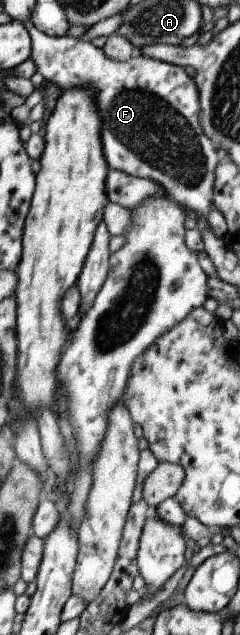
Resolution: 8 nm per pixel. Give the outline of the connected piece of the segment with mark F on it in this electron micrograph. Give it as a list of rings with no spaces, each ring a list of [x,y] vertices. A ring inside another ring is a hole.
[[[26,19],[20,21],[28,33],[31,42],[30,60],[36,72],[50,83],[54,83],[61,91],[68,89],[86,89],[94,99],[94,107],[100,117],[100,145],[106,166],[110,169],[126,173],[131,177],[154,181],[162,187],[164,195],[183,209],[190,209],[198,217],[206,220],[212,204],[214,169],[218,165],[220,154],[212,147],[210,139],[202,133],[198,123],[198,91],[192,81],[184,73],[184,69],[164,61],[143,57],[139,52],[127,61],[113,61],[103,55],[100,48],[89,41],[75,39],[70,36],[50,37],[34,28]]]

